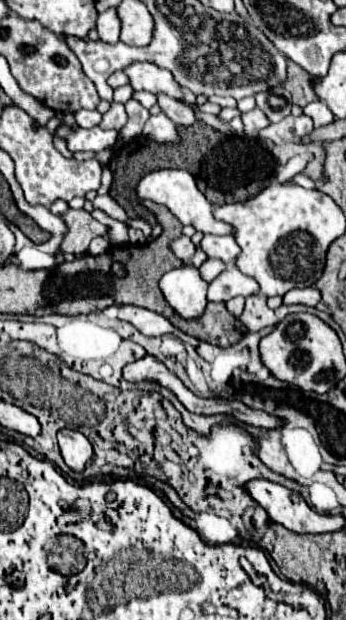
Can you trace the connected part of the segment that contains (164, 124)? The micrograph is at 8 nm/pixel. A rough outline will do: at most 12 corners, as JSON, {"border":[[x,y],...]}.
{"border":[[162,112],[148,118],[144,136],[158,144],[180,144],[176,124]]}

